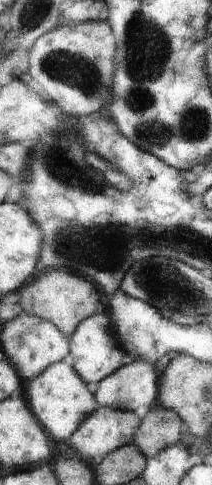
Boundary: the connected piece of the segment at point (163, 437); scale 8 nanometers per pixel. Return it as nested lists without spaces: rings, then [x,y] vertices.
[[[157,403],[143,413],[142,428],[135,436],[134,443],[150,459],[162,450],[180,444],[181,434],[187,429],[184,418],[177,410],[165,408]]]

